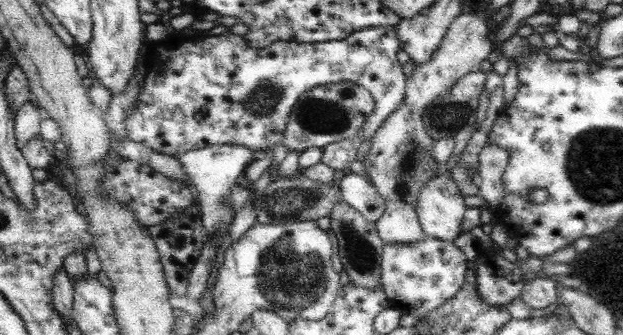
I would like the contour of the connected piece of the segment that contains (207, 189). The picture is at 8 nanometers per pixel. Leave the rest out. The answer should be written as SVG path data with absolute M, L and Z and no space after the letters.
M215 144L178 156L196 192L196 202L202 213L202 225L206 234L222 232L223 237L227 236L227 228L236 212L223 205L223 198L229 194L233 182L240 182L246 167L255 156L257 155L253 150L240 144Z

